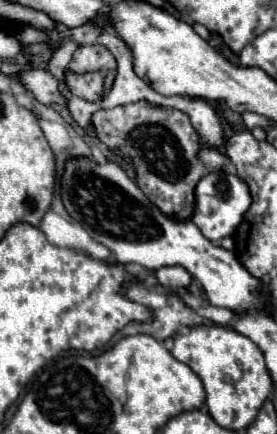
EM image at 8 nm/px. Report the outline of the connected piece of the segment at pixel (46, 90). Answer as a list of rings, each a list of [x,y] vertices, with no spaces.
[[[29,69],[27,73],[23,73],[19,77],[19,81],[29,89],[33,91],[33,95],[37,97],[37,101],[45,103],[45,105],[61,105],[61,107],[67,107],[67,99],[61,95],[59,91],[59,79],[53,77],[49,71],[43,71],[43,69]]]

